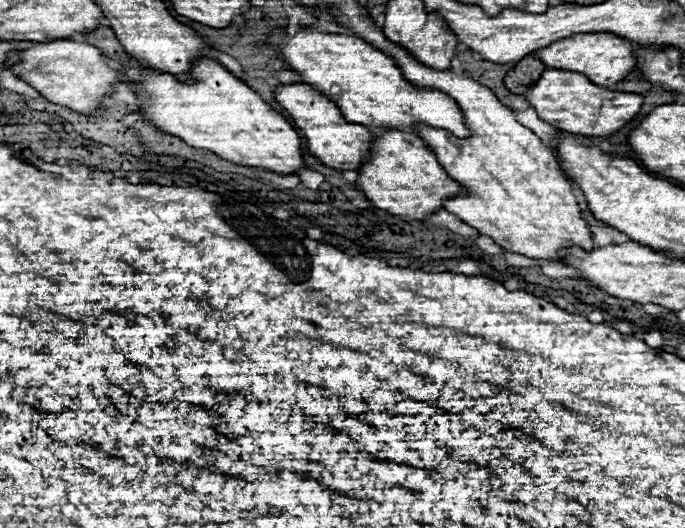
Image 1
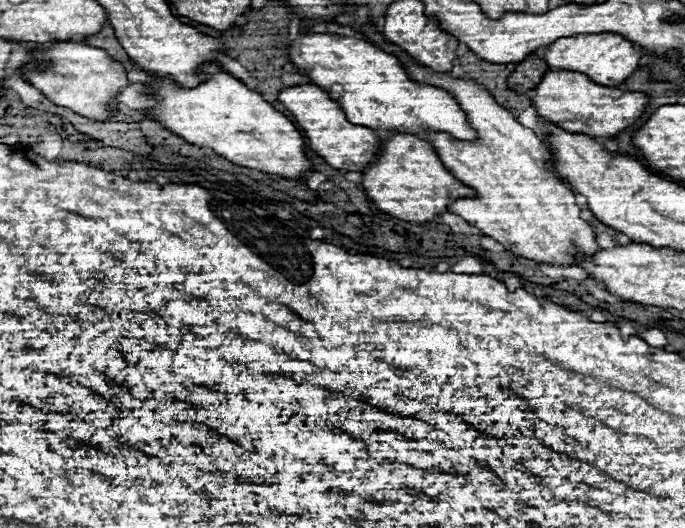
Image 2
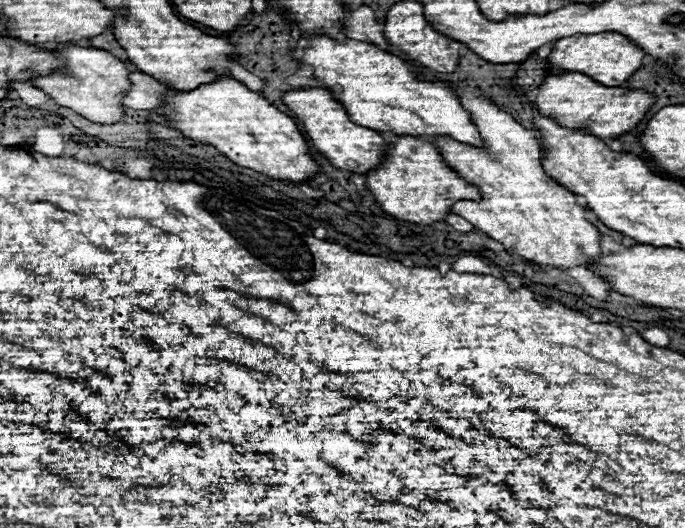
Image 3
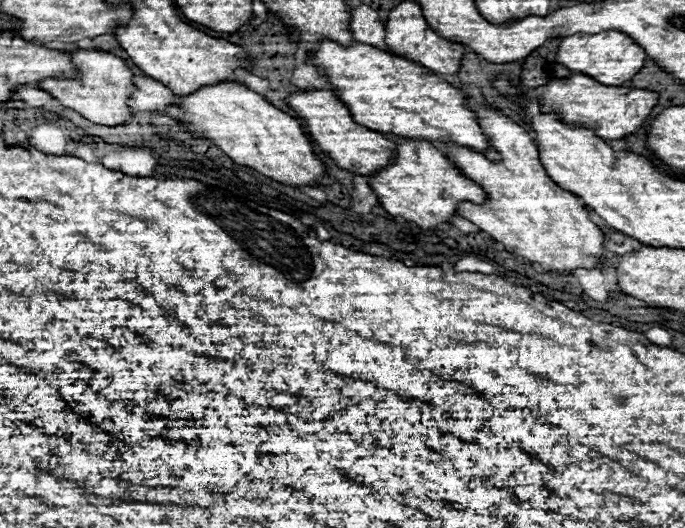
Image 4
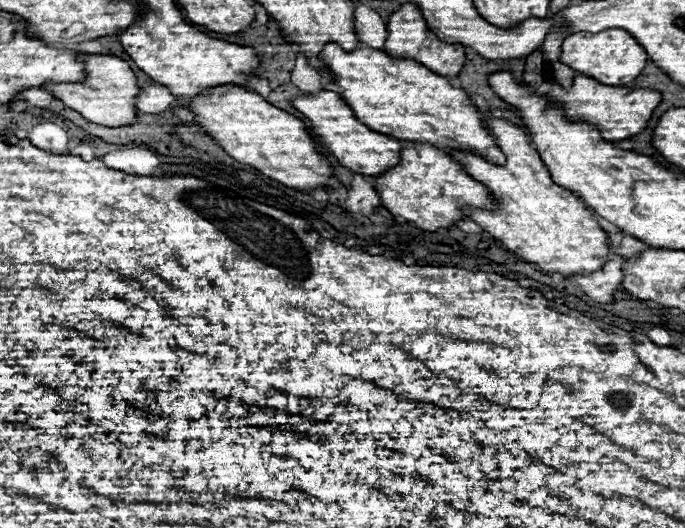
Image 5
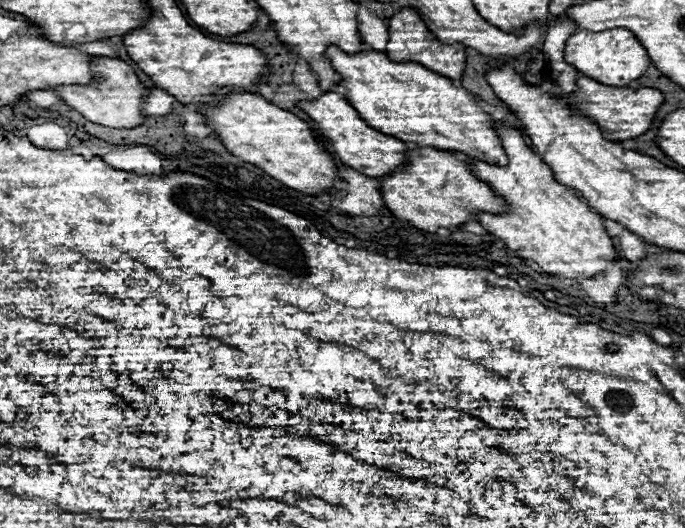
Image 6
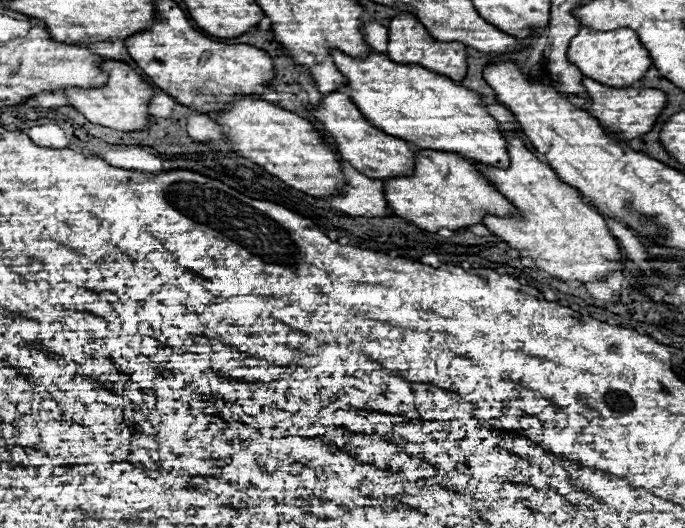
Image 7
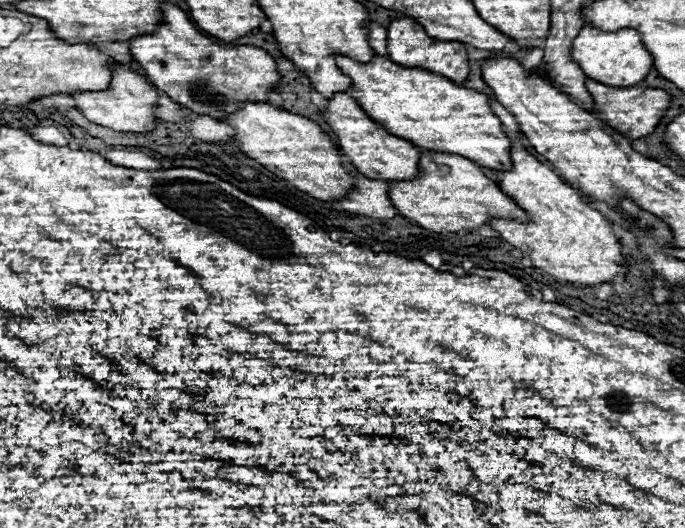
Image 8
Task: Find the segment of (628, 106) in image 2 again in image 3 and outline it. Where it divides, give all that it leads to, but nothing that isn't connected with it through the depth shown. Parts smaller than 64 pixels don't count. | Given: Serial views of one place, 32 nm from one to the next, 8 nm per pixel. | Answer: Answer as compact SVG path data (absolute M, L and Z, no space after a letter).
M562 72L546 76L536 94L538 112L570 130L586 130L598 138L618 138L624 132L636 128L652 106L654 96L644 90L626 90L626 88L606 88L580 72Z

